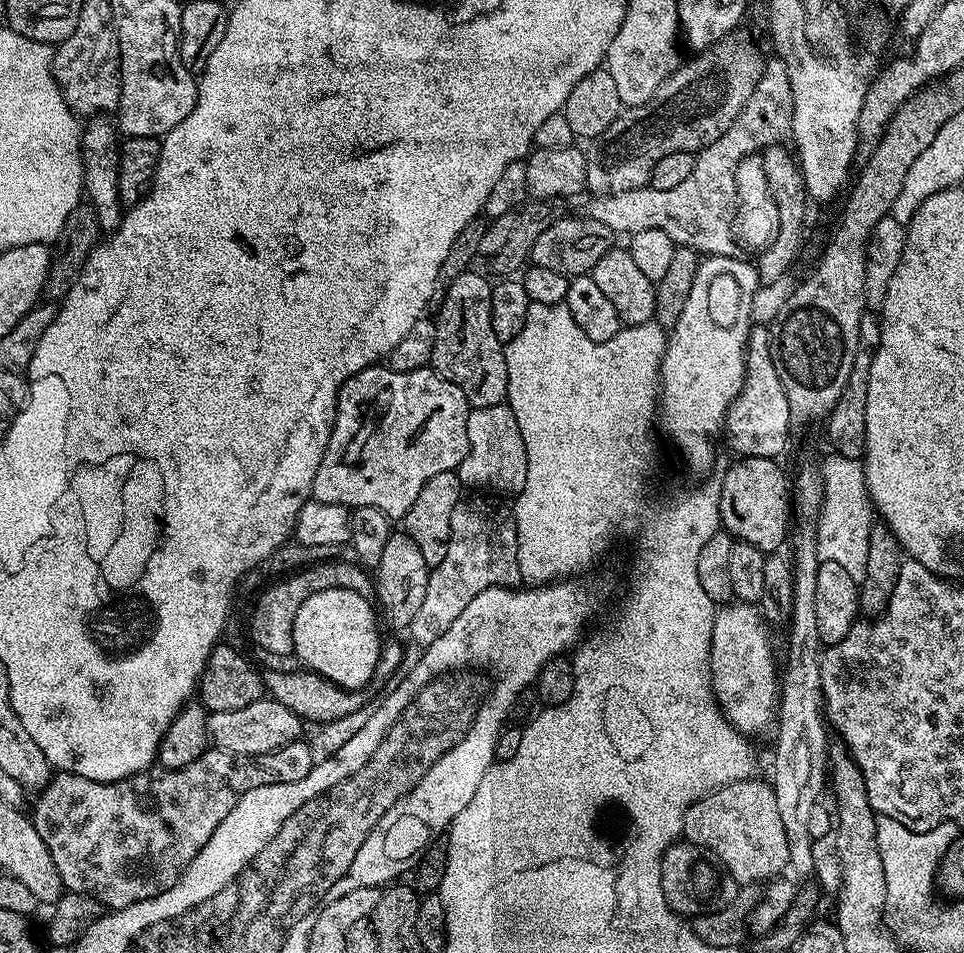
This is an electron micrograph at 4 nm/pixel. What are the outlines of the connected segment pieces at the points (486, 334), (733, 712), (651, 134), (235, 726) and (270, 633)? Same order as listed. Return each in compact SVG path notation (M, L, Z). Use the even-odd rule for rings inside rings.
M475 270L458 274L446 290L446 298L435 313L436 337L432 351L431 367L444 376L462 394L466 394L472 408L485 408L505 403L508 395L508 371L504 357L505 345L494 334L490 322L492 284Z
M729 602L717 611L710 642L712 689L720 710L745 737L753 738L773 727L778 716L778 660L772 657L769 629L755 604Z
M729 34L723 36L718 43L709 48L701 48L695 53L693 60L685 59L676 71L670 73L662 82L662 86L656 88L656 92L642 106L633 108L625 107L606 130L591 141L592 144L586 148L588 161L586 162L586 176L588 178L587 191L593 197L617 196L623 192L629 192L635 188L649 187L654 166L666 158L666 154L675 152L699 153L702 148L709 148L742 114L742 106L754 94L754 86L764 73L766 56L763 56L746 37L741 34Z
M262 698L258 702L250 702L250 706L242 706L242 710L222 710L213 712L208 718L208 738L211 747L220 748L223 752L233 752L236 756L257 756L278 750L290 742L301 739L302 721L294 710L286 710L282 702L271 698Z
M327 560L321 564L310 564L272 583L276 582L257 598L252 608L252 621L248 624L253 642L272 656L293 655L294 617L298 615L302 602L306 602L306 598L313 594L322 594L322 590L354 590L354 594L362 594L362 598L367 600L375 601L376 598L376 582L369 569L350 560Z

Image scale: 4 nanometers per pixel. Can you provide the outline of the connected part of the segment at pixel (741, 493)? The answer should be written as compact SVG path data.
M746 456L735 461L724 472L720 489L720 527L729 536L758 546L766 554L781 551L784 538L790 534L790 480L784 477L773 458Z

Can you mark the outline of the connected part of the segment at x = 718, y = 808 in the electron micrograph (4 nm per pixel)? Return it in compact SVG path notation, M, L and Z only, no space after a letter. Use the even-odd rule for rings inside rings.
M760 778L724 784L694 802L684 815L682 836L687 843L713 852L740 886L767 882L789 867L786 826L782 826L771 783L763 784Z

